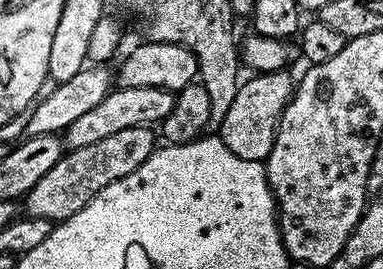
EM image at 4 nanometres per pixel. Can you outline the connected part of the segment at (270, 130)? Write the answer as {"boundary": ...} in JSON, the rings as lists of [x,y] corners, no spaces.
{"boundary":[[[284,70],[251,74],[248,80],[246,77],[240,83],[237,98],[233,98],[229,111],[217,129],[217,135],[225,142],[225,146],[229,146],[229,150],[233,150],[233,154],[237,154],[237,158],[266,161],[269,150],[273,150],[279,116],[290,102],[297,85],[289,73]]]}

